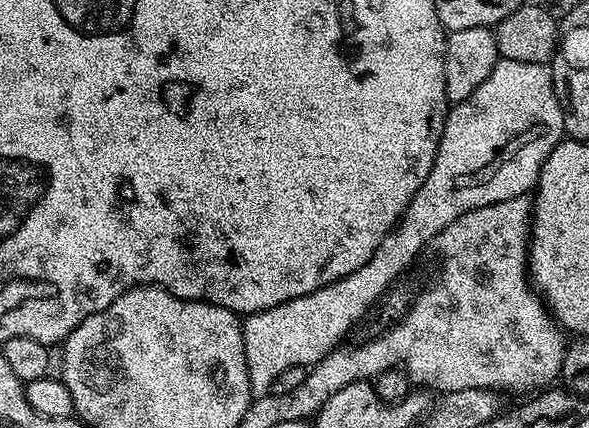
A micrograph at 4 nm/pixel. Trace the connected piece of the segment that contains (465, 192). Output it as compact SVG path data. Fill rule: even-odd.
M499 57L493 71L474 89L473 94L449 109L434 168L430 168L426 184L418 188L414 200L410 200L399 222L384 237L382 244L374 248L374 256L370 256L362 268L350 272L350 276L342 276L306 296L291 298L289 302L249 314L243 319L246 368L253 398L269 394L274 376L279 376L286 368L311 368L331 350L337 349L347 339L344 337L351 332L352 325L397 285L396 277L407 272L408 265L419 256L420 249L436 239L442 228L454 224L458 216L466 216L466 212L486 204L502 204L502 200L514 200L514 196L535 191L545 160L564 137L564 108L561 95L552 83L551 69L547 65L522 64L518 60Z

